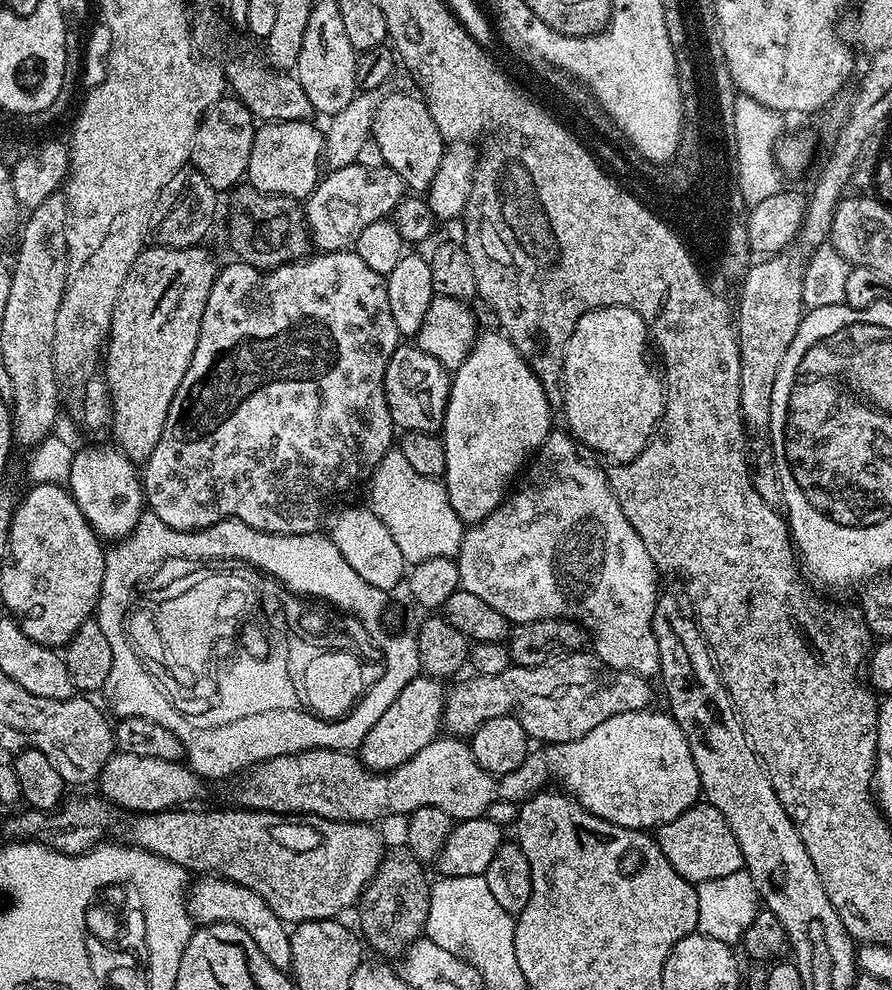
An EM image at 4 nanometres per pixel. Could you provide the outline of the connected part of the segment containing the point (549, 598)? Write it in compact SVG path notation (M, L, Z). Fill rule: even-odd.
M553 430L548 433L543 446L523 469L518 483L505 496L504 501L485 520L479 520L465 531L460 555L455 557L461 589L474 594L477 598L482 598L482 602L487 602L494 610L498 610L498 614L505 616L513 625L538 622L539 620L575 620L590 633L590 644L593 644L591 647L594 649L594 654L599 660L606 662L606 666L614 666L614 670L626 670L630 674L639 676L659 677L658 642L654 638L654 626L652 625L654 606L658 595L656 567L650 558L650 553L646 551L646 546L642 546L642 538L638 538L638 530L634 530L634 526L630 526L630 522L626 522L626 514L622 514L622 506L618 502L618 498L614 498L612 487L608 485L605 469L602 470L595 468L592 464L587 464L580 457L579 451L581 452L581 449L578 447L577 441L569 436L567 431Z

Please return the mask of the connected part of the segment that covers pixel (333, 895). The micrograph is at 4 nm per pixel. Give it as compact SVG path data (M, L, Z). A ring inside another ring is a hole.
M231 806L225 812L188 812L192 810L173 810L170 812L142 812L131 817L132 820L128 824L127 843L134 848L141 848L147 852L158 854L162 858L166 858L170 862L174 862L179 868L184 868L190 874L207 874L210 876L221 876L224 880L233 880L238 882L238 886L246 886L246 890L254 890L254 894L258 894L266 902L266 906L270 906L270 910L274 910L274 914L278 914L278 918L283 920L289 926L295 926L306 922L307 920L330 920L339 917L339 912L344 912L348 907L355 905L359 901L360 896L374 877L378 866L384 861L384 853L386 851L386 843L380 837L379 827L372 824L354 824L351 822L341 822L339 820L327 820L326 818L318 818L317 816L283 816L277 812L259 812L258 810L250 810L239 806Z

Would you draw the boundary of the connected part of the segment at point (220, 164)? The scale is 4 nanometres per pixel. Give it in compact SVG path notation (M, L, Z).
M225 95L218 102L214 102L214 106L210 106L208 113L200 119L200 125L194 134L194 142L192 143L191 167L196 168L198 174L202 174L202 178L206 178L206 182L210 182L212 188L217 190L235 188L248 175L250 146L254 146L254 134L257 127L257 121L254 119L250 109L243 102L237 100L235 95Z

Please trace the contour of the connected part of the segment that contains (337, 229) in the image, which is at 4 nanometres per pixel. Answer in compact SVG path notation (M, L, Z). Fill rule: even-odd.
M358 163L331 169L305 201L305 223L313 245L324 250L353 247L359 234L374 221L391 215L404 198L404 180L388 165L368 169Z

